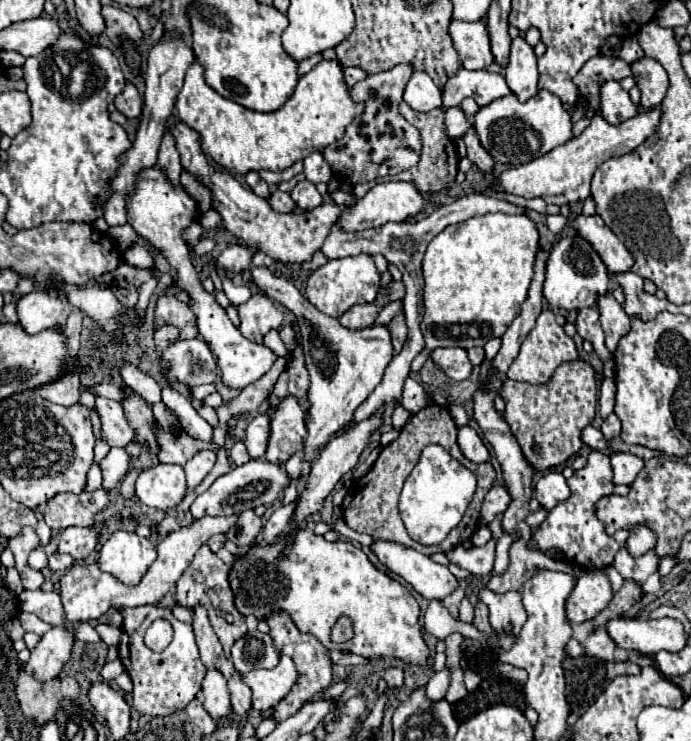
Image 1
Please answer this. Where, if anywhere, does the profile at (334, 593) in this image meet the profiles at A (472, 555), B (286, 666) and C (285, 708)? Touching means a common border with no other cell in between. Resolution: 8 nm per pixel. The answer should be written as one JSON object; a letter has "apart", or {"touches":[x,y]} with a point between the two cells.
{"A":"apart","B":"apart","C":{"touches":[300,630]}}

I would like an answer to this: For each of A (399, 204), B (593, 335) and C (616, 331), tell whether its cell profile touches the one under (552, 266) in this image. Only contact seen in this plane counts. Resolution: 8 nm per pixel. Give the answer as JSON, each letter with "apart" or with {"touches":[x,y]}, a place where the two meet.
{"A":"apart","B":{"touches":[586,307]},"C":{"touches":[599,295]}}

